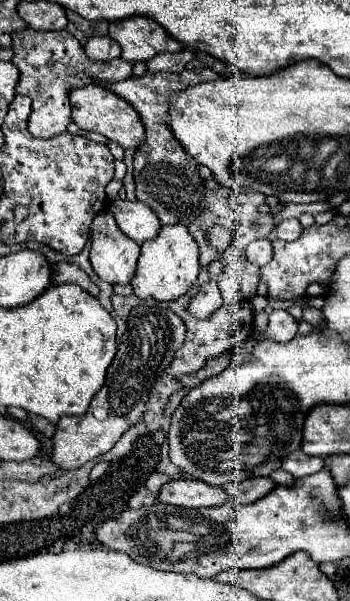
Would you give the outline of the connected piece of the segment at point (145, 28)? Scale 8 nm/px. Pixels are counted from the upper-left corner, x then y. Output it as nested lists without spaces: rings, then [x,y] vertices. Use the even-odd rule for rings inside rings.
[[[132,16],[110,24],[110,36],[120,44],[126,62],[150,60],[160,52],[180,52],[182,44],[146,16]]]

